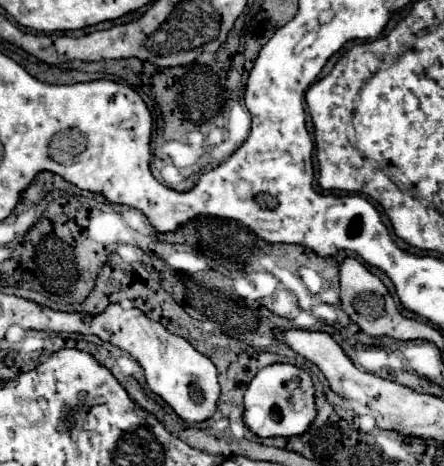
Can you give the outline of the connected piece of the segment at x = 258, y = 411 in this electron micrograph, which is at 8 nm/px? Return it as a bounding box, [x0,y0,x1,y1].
[245,363,317,437]

